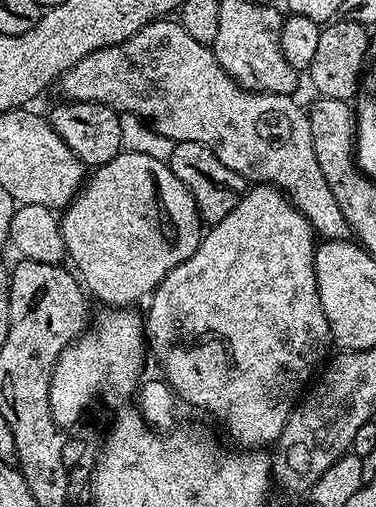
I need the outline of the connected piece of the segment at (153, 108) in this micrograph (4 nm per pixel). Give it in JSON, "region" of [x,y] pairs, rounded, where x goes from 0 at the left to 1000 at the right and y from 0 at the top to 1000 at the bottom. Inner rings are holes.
{"region":[[[449,34],[410,37],[394,45],[380,59],[359,65],[348,73],[338,73],[338,81],[327,81],[316,89],[295,89],[263,97],[253,105],[242,105],[231,112],[221,112],[221,120],[202,124],[189,136],[178,136],[162,146],[157,158],[157,174],[176,197],[197,203],[271,203],[287,211],[298,211],[314,223],[335,227],[367,227],[372,235],[396,245],[410,258],[420,258],[434,270],[460,276],[463,282],[484,282],[487,278],[529,278],[540,286],[551,286],[572,302],[572,310],[582,310],[582,318],[593,318],[593,325],[604,325],[604,333],[625,333],[625,341],[636,341],[652,355],[673,365],[713,365],[739,369],[761,383],[761,391],[787,404],[787,410],[806,418],[822,440],[830,444],[835,458],[862,473],[867,471],[920,471],[931,465],[928,438],[912,424],[912,416],[902,410],[902,400],[891,393],[888,381],[872,371],[870,353],[859,349],[848,318],[838,312],[835,272],[827,268],[827,247],[822,225],[814,213],[801,211],[785,197],[782,189],[758,185],[713,187],[705,179],[657,179],[606,148],[582,128],[582,120],[566,110],[564,91],[519,81],[519,73],[497,67],[479,49],[479,43],[463,41]]]}

